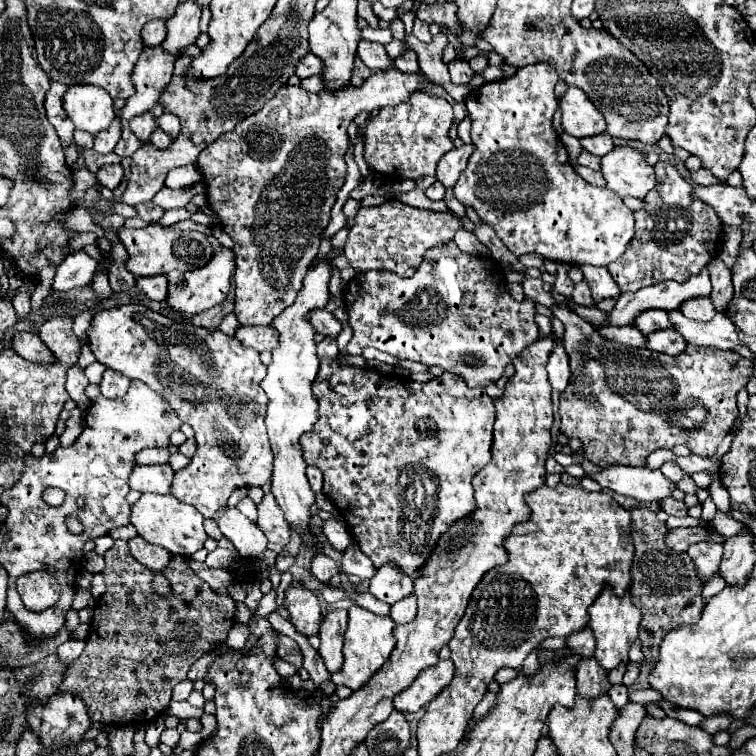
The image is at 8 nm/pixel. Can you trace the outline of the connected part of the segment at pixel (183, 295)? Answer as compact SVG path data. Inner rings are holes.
M218 247L210 259L208 265L196 269L196 271L188 271L188 273L180 273L180 271L172 271L168 273L168 299L166 303L170 307L174 307L176 311L180 313L186 313L186 315L196 315L200 311L206 311L218 303L222 303L228 295L228 289L230 289L230 277L234 275L236 271L236 265L234 265L234 251L228 249L228 247Z

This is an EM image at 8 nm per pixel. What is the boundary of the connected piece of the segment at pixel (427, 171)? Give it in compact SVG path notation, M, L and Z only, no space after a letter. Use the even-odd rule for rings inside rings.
M416 91L408 101L396 107L382 107L378 115L368 123L368 139L364 147L364 159L380 175L392 175L392 167L400 177L418 179L434 175L436 165L454 143L448 137L452 125L452 105L444 97L436 97L424 91Z

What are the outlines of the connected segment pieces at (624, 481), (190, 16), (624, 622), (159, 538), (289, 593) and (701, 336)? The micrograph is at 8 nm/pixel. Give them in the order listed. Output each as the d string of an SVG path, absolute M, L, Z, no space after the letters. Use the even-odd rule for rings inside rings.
M608 467L600 473L592 475L594 481L600 483L602 489L610 489L614 493L634 497L638 501L662 501L670 497L676 485L664 477L660 471L652 471L648 467Z
M184 1L178 5L176 15L168 21L168 35L162 43L166 53L180 55L184 47L196 43L200 35L200 11L202 7L194 1Z
M604 589L602 595L590 605L590 629L596 637L596 649L594 649L594 657L600 663L600 667L604 667L606 671L616 669L620 663L630 663L628 659L628 651L632 647L632 643L638 637L638 623L642 619L640 611L636 607L632 607L630 595L626 593L626 597L618 599L610 589Z
M144 493L134 505L132 505L132 515L130 523L136 527L138 535L144 537L148 543L156 543L164 549L168 549L172 555L182 555L190 557L194 551L202 549L204 541L208 539L204 531L204 517L196 507L190 507L188 503L178 501L174 495L154 495L154 493Z
M290 585L286 589L286 597L284 597L284 607L288 609L290 613L290 621L294 623L294 627L310 637L310 635L318 635L318 629L320 629L320 603L318 603L318 597L304 589L304 587L294 587Z
M670 311L670 321L692 345L716 347L722 351L734 351L734 347L744 345L736 337L736 325L724 313L716 313L712 321L700 323L700 321L686 319L680 311Z

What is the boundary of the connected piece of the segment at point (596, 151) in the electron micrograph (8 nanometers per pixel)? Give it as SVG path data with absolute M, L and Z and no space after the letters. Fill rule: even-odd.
M602 133L602 135L592 135L592 137L584 137L580 139L582 147L586 151L590 151L592 155L600 155L604 157L608 151L614 149L614 143L612 143L612 137L608 133Z

